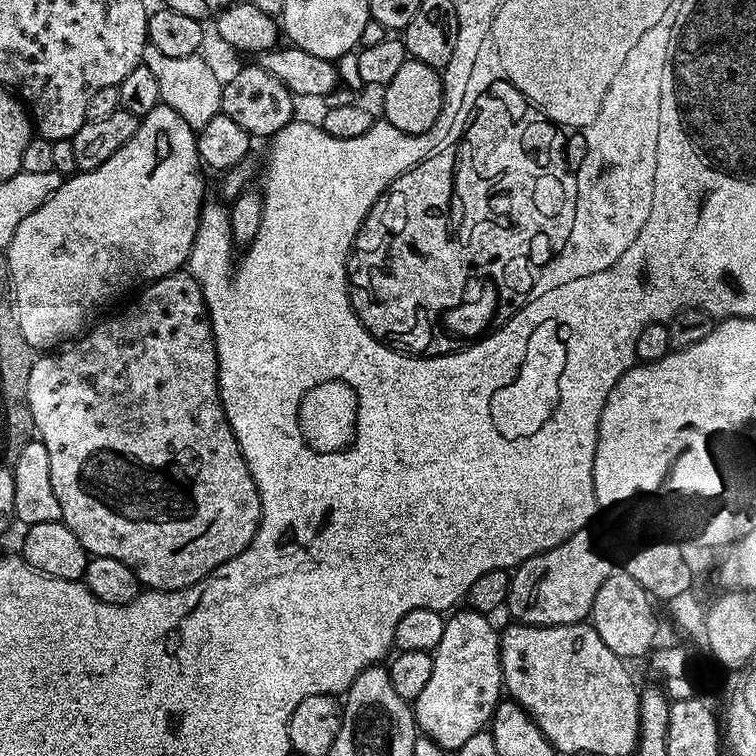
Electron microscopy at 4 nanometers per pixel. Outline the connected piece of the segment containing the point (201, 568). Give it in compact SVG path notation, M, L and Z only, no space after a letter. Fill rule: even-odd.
M181 270L152 281L140 294L137 304L122 309L117 316L105 315L79 338L37 355L32 362L26 398L34 418L35 435L46 446L46 454L50 454L50 482L58 497L62 523L74 530L74 538L78 538L92 556L118 558L118 562L126 562L145 589L173 592L212 575L218 566L230 562L230 558L242 554L242 550L250 546L260 525L260 495L220 401L216 338L200 283L191 271Z

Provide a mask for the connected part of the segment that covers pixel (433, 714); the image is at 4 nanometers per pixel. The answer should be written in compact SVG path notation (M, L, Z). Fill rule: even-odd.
M453 611L445 619L442 642L438 642L438 646L432 652L430 679L426 682L422 694L418 694L418 698L414 701L417 729L434 742L438 742L438 746L448 754L455 753L456 749L461 748L475 732L485 731L486 725L491 721L493 710L502 699L504 683L504 676L500 672L498 628L488 621L491 619L483 612L460 611Z

